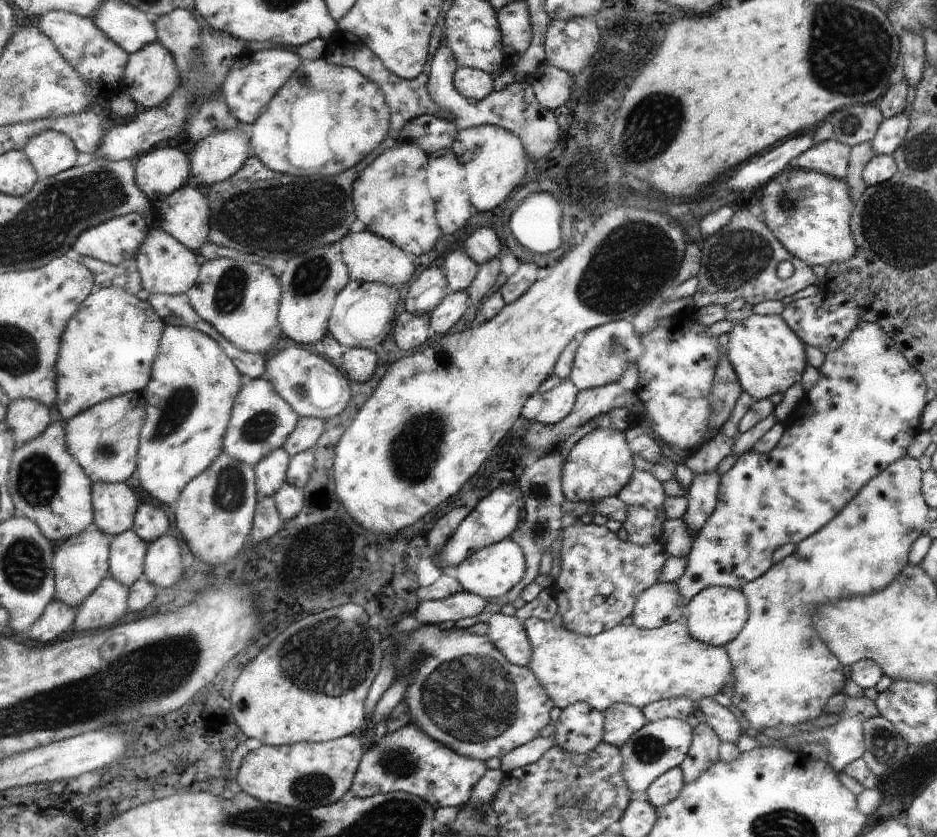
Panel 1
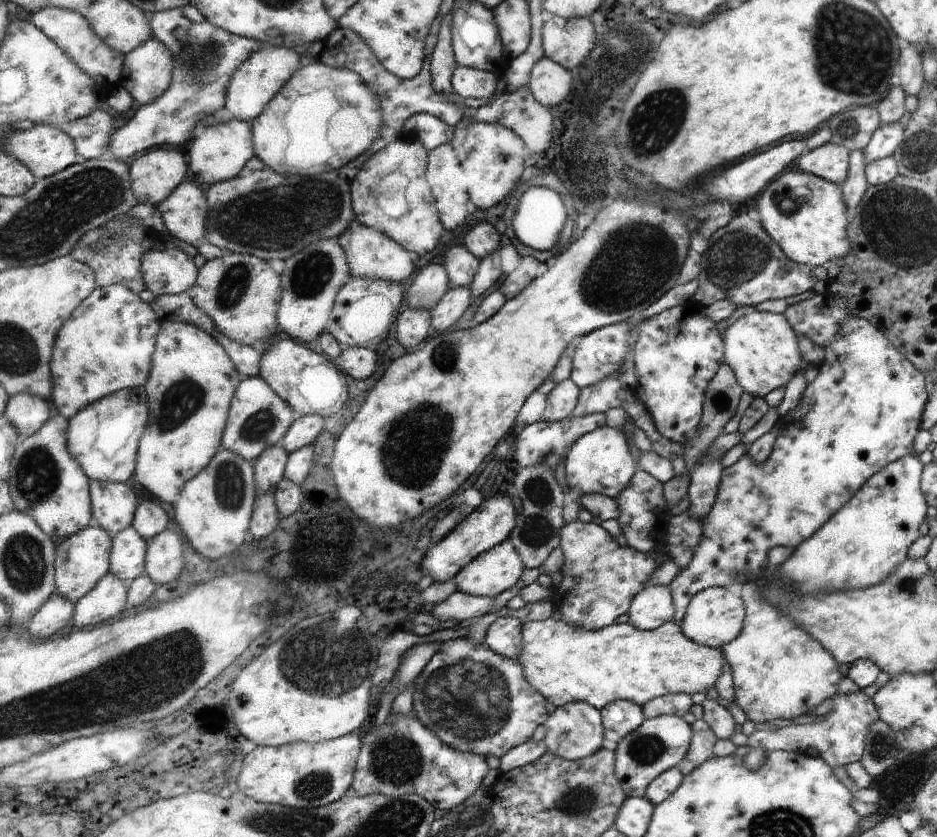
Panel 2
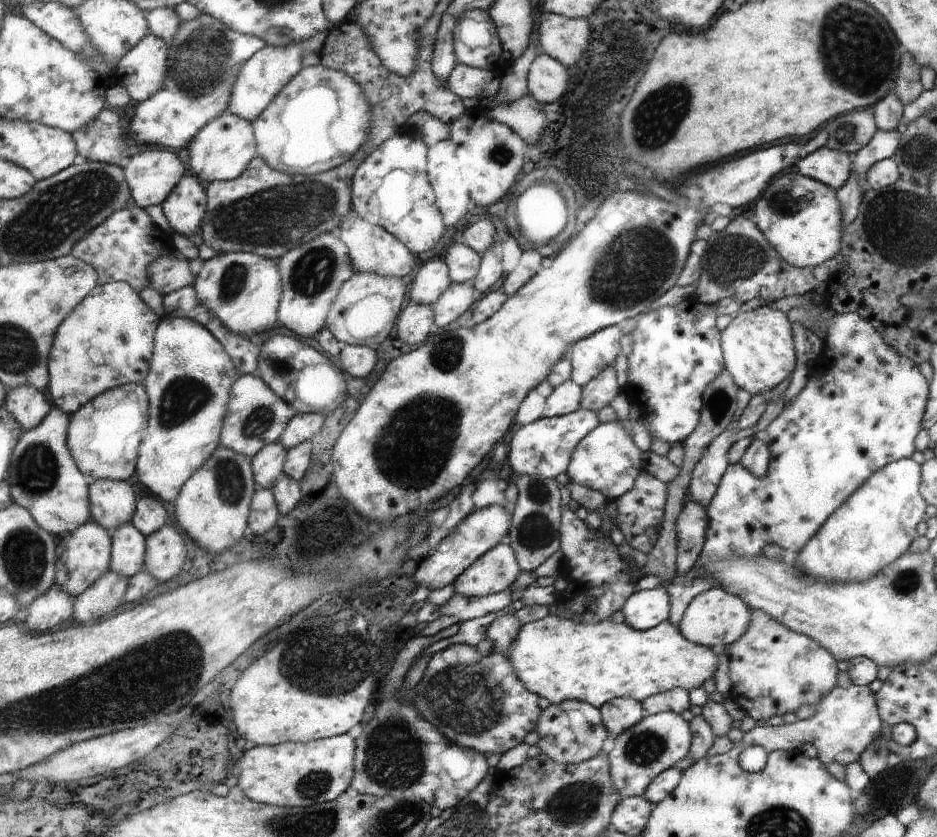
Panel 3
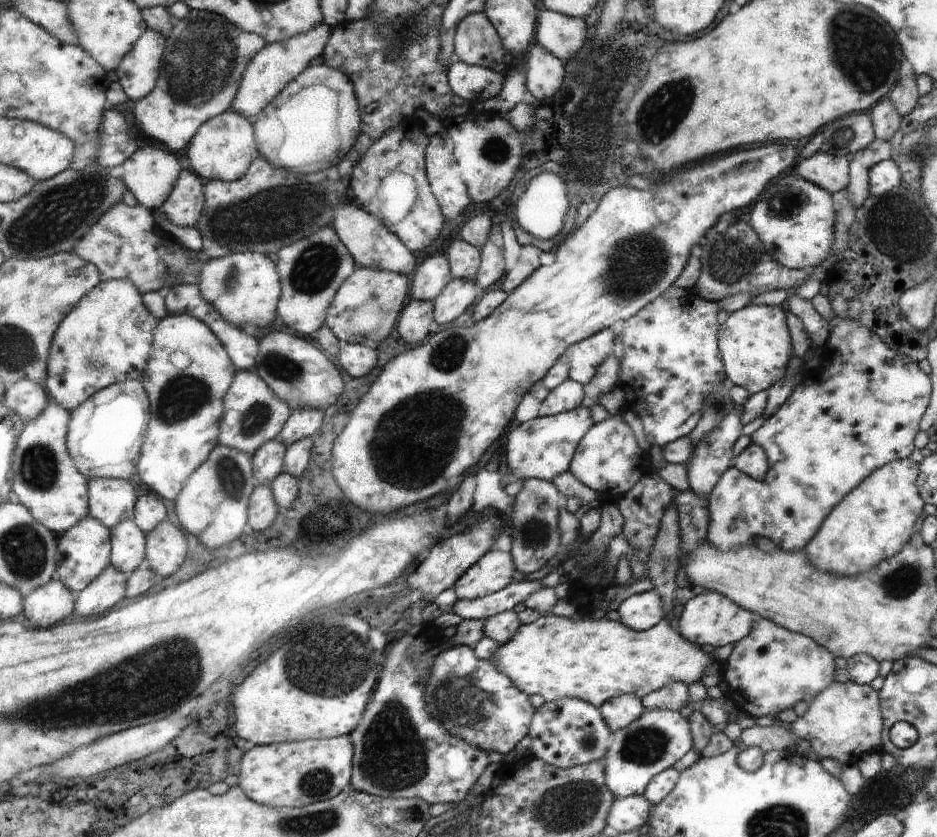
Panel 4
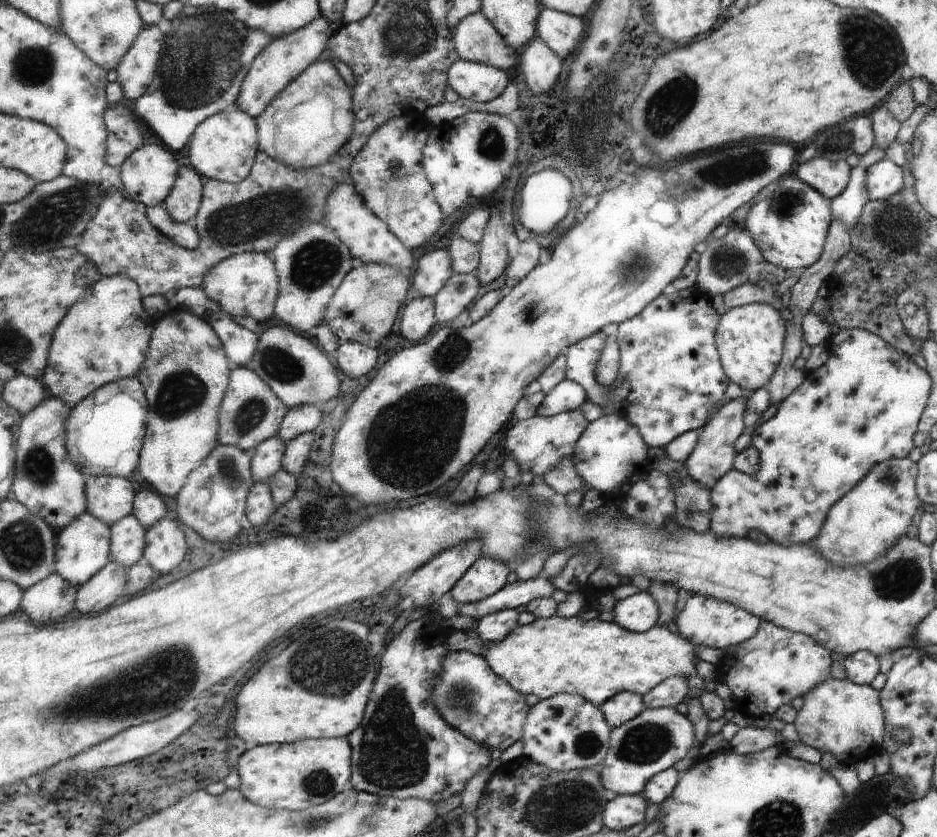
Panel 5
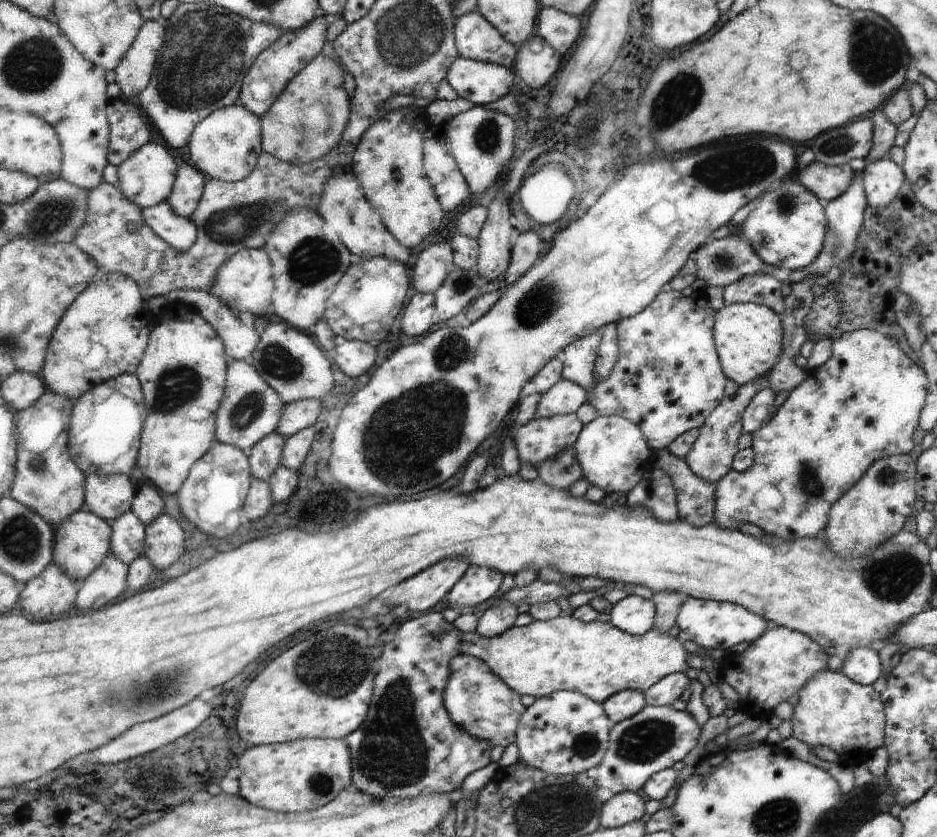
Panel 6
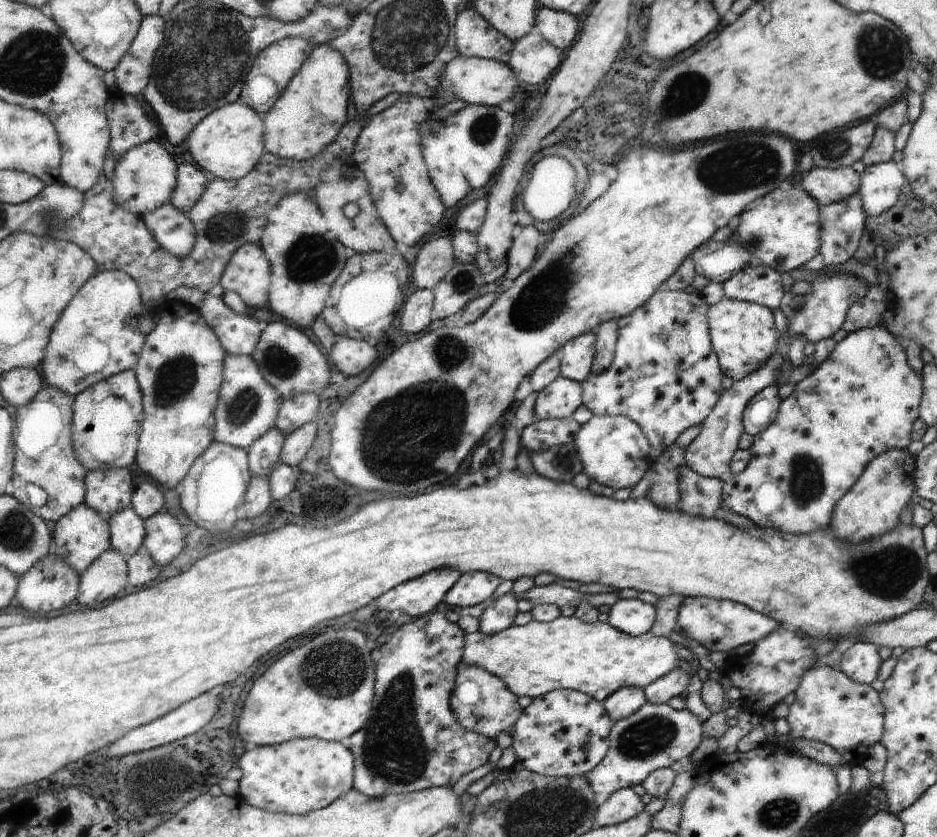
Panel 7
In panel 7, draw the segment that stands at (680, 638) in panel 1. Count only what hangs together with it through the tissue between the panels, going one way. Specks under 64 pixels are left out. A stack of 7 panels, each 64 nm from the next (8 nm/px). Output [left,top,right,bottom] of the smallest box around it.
[463,616,677,702]

